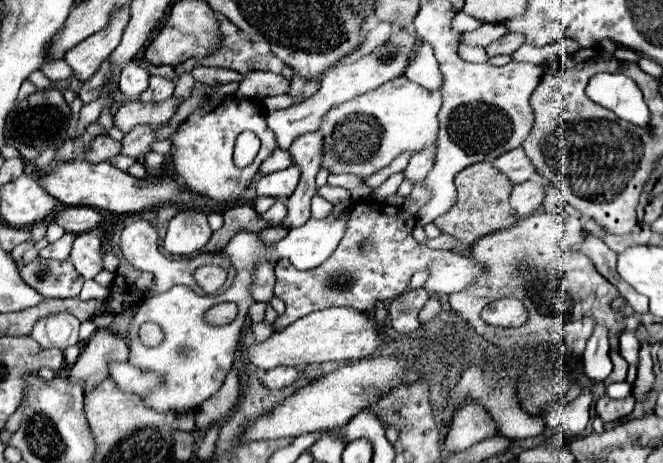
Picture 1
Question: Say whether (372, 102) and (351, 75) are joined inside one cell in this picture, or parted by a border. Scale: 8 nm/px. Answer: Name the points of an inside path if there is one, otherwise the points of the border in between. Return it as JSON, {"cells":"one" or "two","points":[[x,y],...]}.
{"cells":"two","points":[[329,111],[341,106],[344,102],[349,102],[362,94],[368,93],[370,90],[375,90],[378,86],[392,81],[394,78],[402,76]]}

